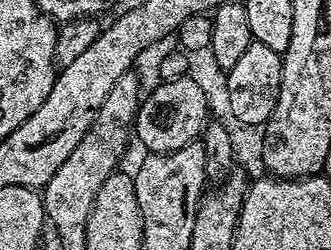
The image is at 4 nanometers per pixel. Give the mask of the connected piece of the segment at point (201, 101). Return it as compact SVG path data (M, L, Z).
M194 76L159 81L158 87L141 99L141 106L134 118L133 133L138 133L138 142L143 151L151 154L167 154L176 152L176 148L184 148L188 144L199 141L202 131L208 125L210 102L206 99L206 90L194 79Z

